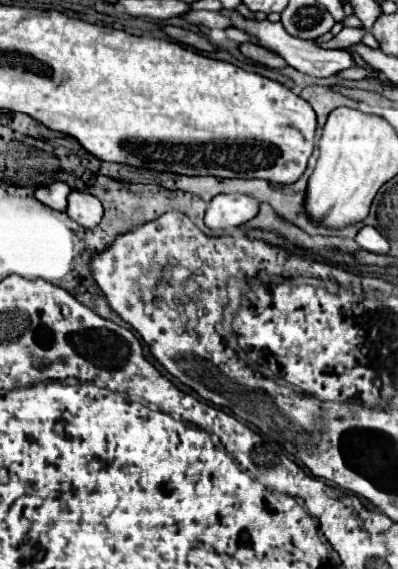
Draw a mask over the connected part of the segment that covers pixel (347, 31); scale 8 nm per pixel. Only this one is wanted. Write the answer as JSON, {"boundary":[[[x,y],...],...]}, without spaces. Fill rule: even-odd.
{"boundary":[[[343,27],[341,33],[337,37],[333,37],[329,43],[319,43],[323,47],[339,47],[339,45],[349,45],[349,43],[357,43],[365,37],[365,29],[363,27]]]}

